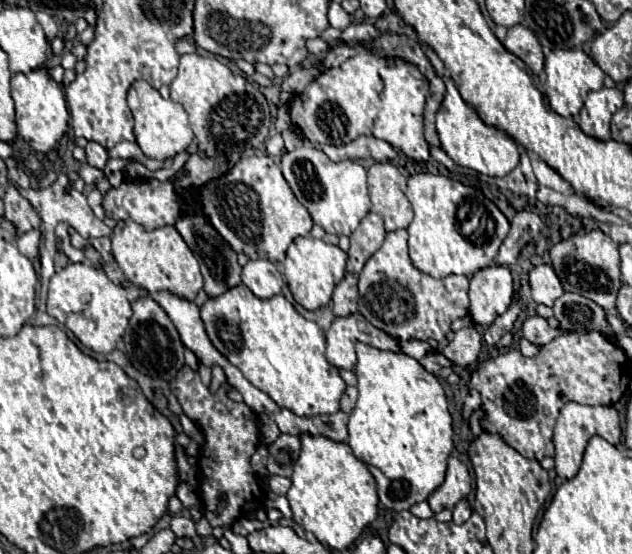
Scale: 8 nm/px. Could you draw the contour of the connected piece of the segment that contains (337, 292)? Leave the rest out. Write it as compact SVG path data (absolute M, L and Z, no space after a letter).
M347 274L333 290L333 314L335 316L349 316L357 312L357 278L353 274Z

